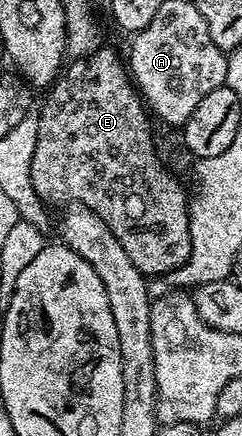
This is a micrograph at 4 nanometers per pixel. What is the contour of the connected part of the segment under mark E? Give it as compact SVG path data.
M101 46L94 51L91 51L90 56L86 56L74 63L72 61L67 65L63 74L57 79L56 83L49 87L48 95L39 112L36 114L38 122L38 141L35 146L33 161L31 162L31 182L34 185L35 193L41 198L44 203L52 206L52 204L68 204L66 206L77 206L90 209L92 213L98 214L110 228L110 232L114 234L118 242L122 245L122 250L130 257L130 262L138 267L140 273L146 278L163 277L164 274L170 273L175 269L180 268L189 260L192 253L190 246L189 222L190 202L188 194L185 194L183 186L179 180L169 172L156 148L154 134L152 132L151 117L147 107L143 101L143 97L139 93L133 82L130 72L123 60L123 57L112 48Z

